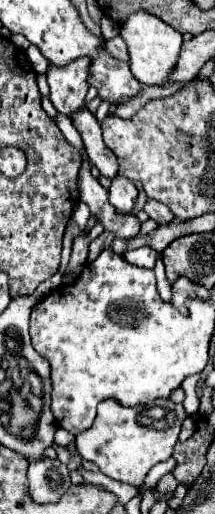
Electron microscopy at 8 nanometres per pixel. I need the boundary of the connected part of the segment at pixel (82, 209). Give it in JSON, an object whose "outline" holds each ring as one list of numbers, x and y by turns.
{"outline":[[79,202,77,208,73,211,72,219,78,224,81,235,86,235,86,225,90,219,91,213,87,205,83,202]]}

